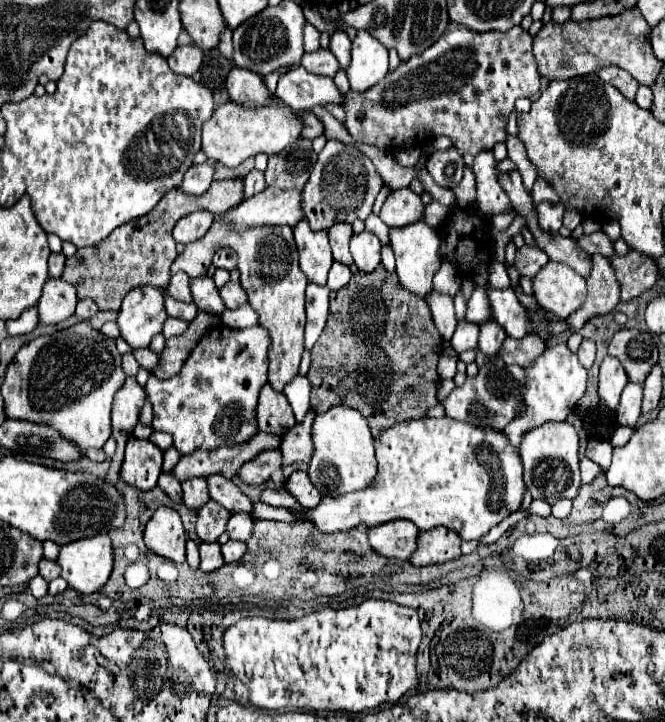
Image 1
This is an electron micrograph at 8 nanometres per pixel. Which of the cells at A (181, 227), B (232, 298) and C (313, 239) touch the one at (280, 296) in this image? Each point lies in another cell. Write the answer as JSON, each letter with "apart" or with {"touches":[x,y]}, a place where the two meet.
{"A":{"touches":[203,235]},"B":{"touches":[244,291]},"C":{"touches":[298,256]}}

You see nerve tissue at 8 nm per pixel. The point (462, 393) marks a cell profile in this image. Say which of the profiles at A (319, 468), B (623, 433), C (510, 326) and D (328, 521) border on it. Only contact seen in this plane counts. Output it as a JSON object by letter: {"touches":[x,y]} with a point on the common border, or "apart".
{"A":"apart","B":"apart","C":"apart","D":{"touches":[474,424]}}

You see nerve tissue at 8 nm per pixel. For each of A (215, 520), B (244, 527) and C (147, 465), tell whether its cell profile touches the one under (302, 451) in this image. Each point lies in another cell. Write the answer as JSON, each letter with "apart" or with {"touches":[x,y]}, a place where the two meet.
{"A":"apart","B":"apart","C":"apart"}

